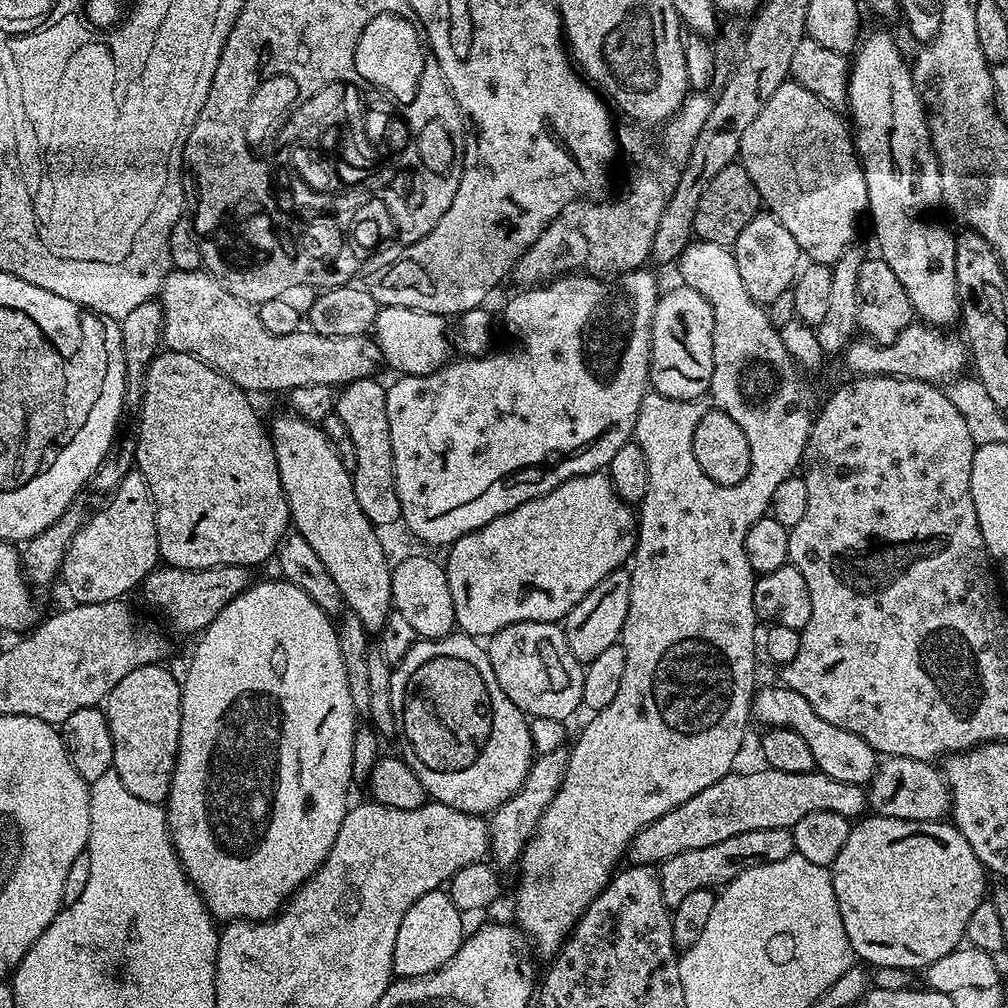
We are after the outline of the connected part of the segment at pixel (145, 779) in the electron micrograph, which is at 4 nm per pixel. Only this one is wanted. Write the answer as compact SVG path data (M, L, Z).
M163 663L138 666L110 690L102 711L110 726L114 742L112 767L122 778L130 794L142 802L163 805L172 785L172 771L176 765L178 734L182 726L181 681L164 669Z

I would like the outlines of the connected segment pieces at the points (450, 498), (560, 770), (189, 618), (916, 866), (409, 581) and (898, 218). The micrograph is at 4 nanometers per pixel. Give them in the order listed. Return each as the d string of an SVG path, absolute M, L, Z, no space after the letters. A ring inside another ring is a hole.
M648 271L623 272L615 278L565 274L549 279L543 286L525 287L517 296L510 297L504 308L505 326L524 336L517 352L493 351L479 358L456 358L434 374L401 375L392 385L387 385L386 418L390 418L392 473L396 479L400 515L417 541L451 546L458 538L486 526L486 522L494 522L494 518L522 506L522 502L545 496L550 490L562 486L562 482L607 469L614 454L618 454L618 450L622 450L622 446L633 439L638 428L636 419L650 388L648 364L652 360L652 319L662 291L661 285L656 285L655 274Z
M565 749L541 753L529 768L522 787L489 817L489 855L495 865L515 865L519 861L520 853L535 832L546 806L560 789L567 764L568 752Z
M223 564L209 568L158 566L144 579L142 593L145 602L154 611L161 612L174 631L199 634L230 601L252 587L252 572L251 567L242 564Z
M868 814L859 822L852 824L852 833L846 838L846 846L842 846L842 850L838 850L838 858L830 865L832 874L832 885L834 886L834 898L838 902L838 910L842 914L842 926L846 926L846 938L850 938L850 946L853 953L857 957L860 956L865 960L865 965L871 966L873 969L880 967L902 967L909 970L925 970L930 967L932 963L938 962L940 958L945 958L946 955L961 947L962 941L965 939L964 931L966 930L966 922L970 922L970 914L974 914L974 910L978 910L978 906L986 899L986 888L984 892L984 876L986 877L986 869L980 863L979 858L974 854L974 850L970 850L970 842L966 842L966 838L962 838L962 834L957 828L948 822L937 822L935 820L899 820L898 818L886 818L885 816L878 816L875 814Z
M413 554L393 567L391 594L393 609L413 627L419 639L440 640L453 633L456 625L447 569L426 557Z
M872 32L861 39L848 73L847 111L852 111L854 143L860 165L864 167L867 215L872 216L876 231L879 259L894 270L906 298L910 298L913 313L929 326L948 326L957 323L960 299L956 297L956 236L944 224L936 221L936 208L940 204L940 164L932 149L932 136L928 133L928 117L924 103L912 81L909 61L904 61L896 40L888 32Z

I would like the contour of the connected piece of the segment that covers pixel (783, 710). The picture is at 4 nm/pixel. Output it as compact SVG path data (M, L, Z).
M783 686L775 687L761 687L753 695L751 719L768 728L794 730L794 734L801 736L806 741L806 746L810 746L810 754L814 754L816 768L830 778L838 778L838 782L867 785L876 773L878 753L866 741L858 738L858 734L850 734L850 730L842 730L842 726L826 722L826 718L818 715L814 706L810 706L806 698L802 698L802 694L794 694L794 690Z

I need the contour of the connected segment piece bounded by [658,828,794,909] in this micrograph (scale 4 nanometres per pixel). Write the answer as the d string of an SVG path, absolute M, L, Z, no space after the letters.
M786 828L750 830L746 834L734 834L734 838L726 838L726 842L714 842L714 846L686 850L659 865L662 898L669 909L674 909L678 902L682 902L682 898L686 898L686 894L691 894L693 890L715 889L717 886L726 885L747 868L766 862L782 862L782 858L793 855L793 852L792 834Z

